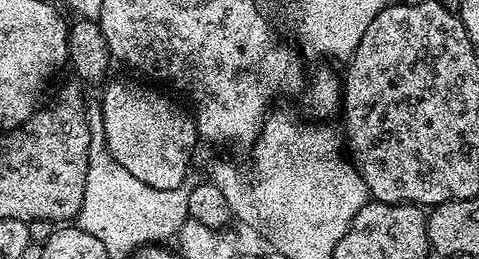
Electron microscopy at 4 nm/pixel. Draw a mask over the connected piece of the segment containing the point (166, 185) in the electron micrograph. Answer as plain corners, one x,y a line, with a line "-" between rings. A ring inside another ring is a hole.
117,79
114,83
109,81
104,84
105,92
100,92
99,98
103,113
105,144
111,157
115,157
115,161
119,161
119,165
123,165
123,169
127,169
131,177
139,177
143,185
151,185
151,189
175,189
182,186
189,175
189,162
193,159
193,150
196,149
197,143
199,144
197,122
176,98
168,99
167,96
152,91
157,90
152,86
141,83
124,83
123,80

